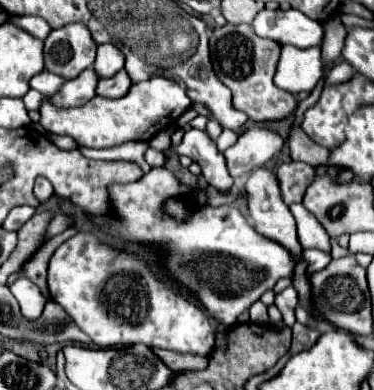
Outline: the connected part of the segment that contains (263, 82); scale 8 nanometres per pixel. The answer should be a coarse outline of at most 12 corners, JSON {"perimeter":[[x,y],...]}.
{"perimeter":[[250,25],[210,35],[214,71],[252,121],[284,119],[296,97],[272,83],[280,43]]}

